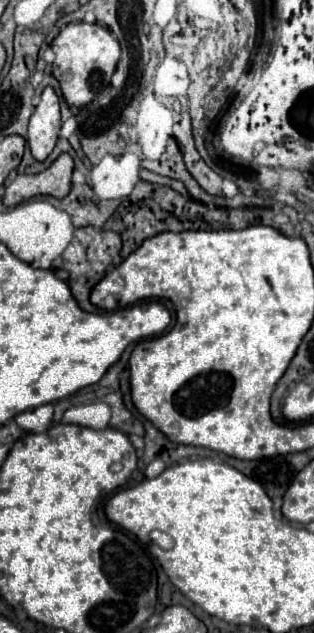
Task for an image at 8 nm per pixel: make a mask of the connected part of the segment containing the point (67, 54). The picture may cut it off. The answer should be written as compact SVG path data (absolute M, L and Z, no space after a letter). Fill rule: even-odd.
M73 22L63 28L53 40L51 48L55 52L53 76L59 80L63 98L71 106L85 106L95 100L97 94L101 94L111 84L111 76L121 56L119 42L111 36L111 32L99 24L87 22Z

